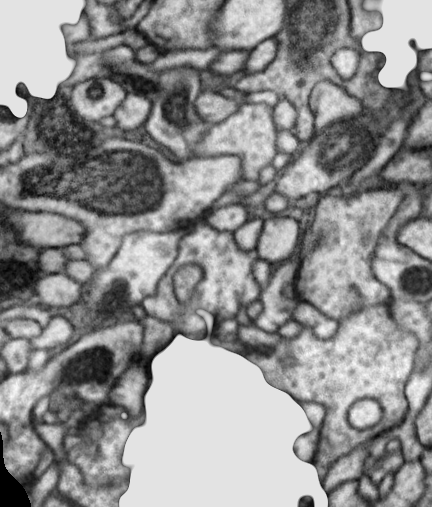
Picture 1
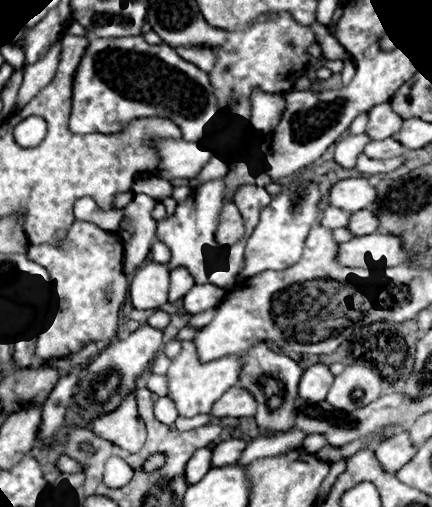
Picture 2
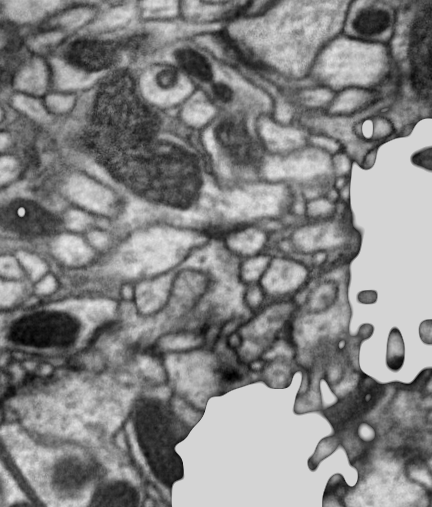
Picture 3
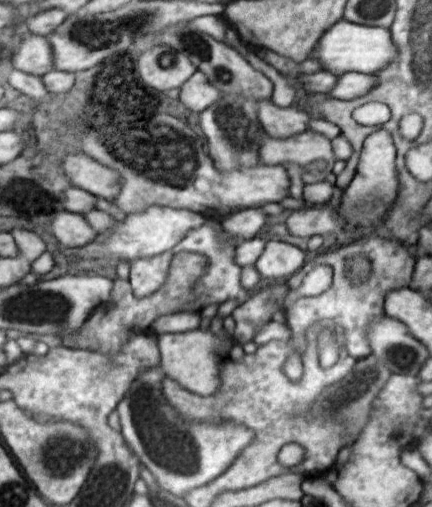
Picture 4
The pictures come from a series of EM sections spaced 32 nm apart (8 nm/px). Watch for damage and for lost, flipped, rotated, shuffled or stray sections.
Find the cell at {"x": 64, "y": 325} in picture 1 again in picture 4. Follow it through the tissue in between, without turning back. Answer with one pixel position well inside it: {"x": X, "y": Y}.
{"x": 43, "y": 266}

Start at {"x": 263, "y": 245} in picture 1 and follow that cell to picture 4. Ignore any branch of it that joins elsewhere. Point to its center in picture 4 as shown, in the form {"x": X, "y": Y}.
{"x": 280, "y": 261}

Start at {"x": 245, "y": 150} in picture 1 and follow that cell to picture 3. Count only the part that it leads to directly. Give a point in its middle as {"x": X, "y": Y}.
{"x": 311, "y": 167}

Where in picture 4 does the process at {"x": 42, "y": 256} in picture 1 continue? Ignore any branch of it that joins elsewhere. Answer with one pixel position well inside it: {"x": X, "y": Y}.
{"x": 77, "y": 200}

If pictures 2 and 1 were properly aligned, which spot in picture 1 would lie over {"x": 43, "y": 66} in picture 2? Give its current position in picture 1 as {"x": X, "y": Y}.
{"x": 339, "y": 475}

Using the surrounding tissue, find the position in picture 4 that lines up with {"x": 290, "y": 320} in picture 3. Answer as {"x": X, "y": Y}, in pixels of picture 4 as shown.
{"x": 285, "y": 304}

